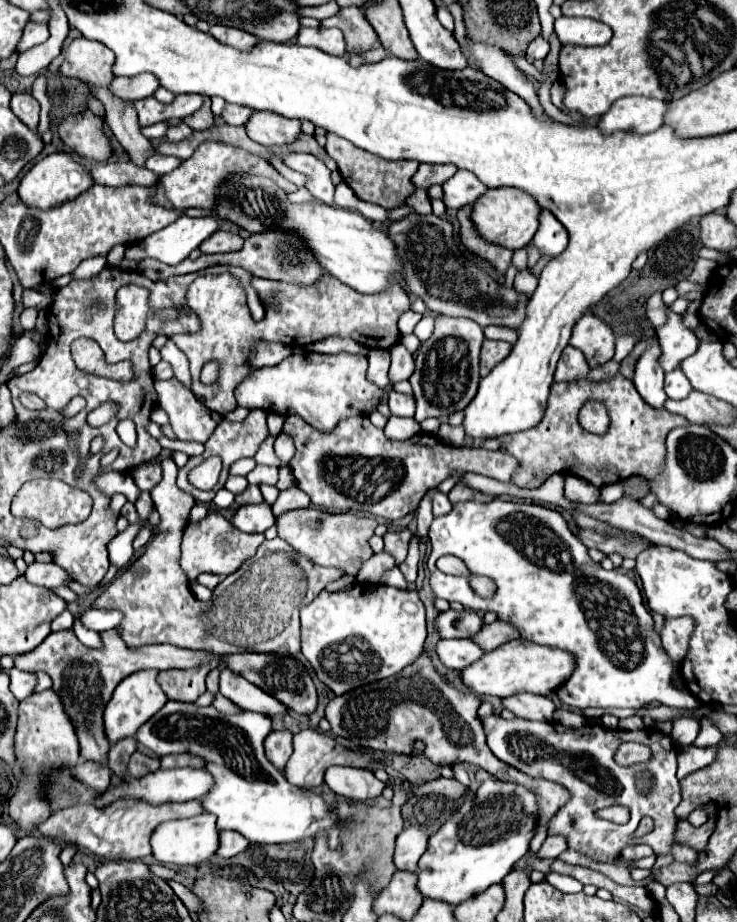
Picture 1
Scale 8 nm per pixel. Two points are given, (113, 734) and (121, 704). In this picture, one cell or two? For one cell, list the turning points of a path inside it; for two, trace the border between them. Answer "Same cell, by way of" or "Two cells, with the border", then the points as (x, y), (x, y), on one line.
Same cell, by way of (115, 726)

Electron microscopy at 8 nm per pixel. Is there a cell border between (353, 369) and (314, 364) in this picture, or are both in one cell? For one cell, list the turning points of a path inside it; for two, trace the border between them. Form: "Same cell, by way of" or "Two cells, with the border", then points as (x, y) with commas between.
Same cell, by way of (344, 369)

